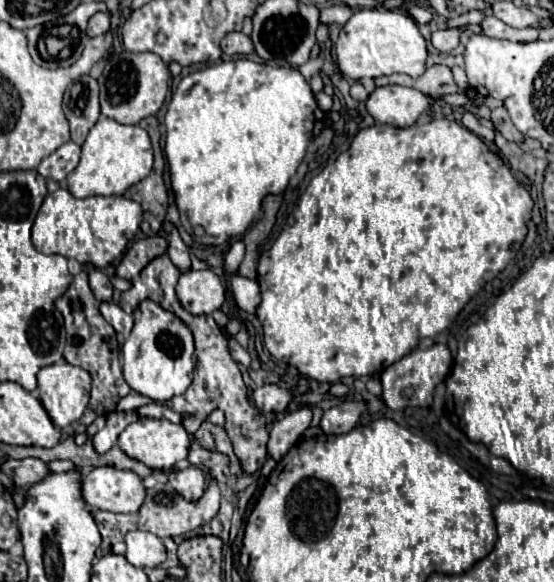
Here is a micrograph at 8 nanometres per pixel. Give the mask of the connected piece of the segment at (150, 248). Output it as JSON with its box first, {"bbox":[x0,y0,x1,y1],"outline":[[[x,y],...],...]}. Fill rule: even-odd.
{"bbox":[116,236,166,280],"outline":[[[160,236],[154,238],[142,238],[130,244],[130,248],[126,250],[122,264],[116,268],[116,276],[126,278],[126,280],[134,280],[140,270],[156,256],[162,256],[166,252],[166,240]]]}

